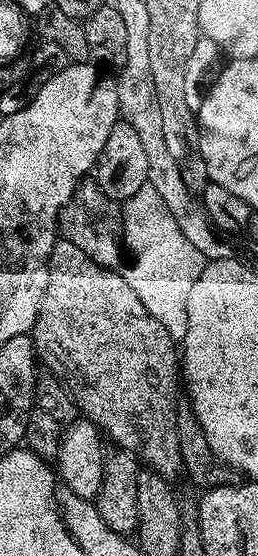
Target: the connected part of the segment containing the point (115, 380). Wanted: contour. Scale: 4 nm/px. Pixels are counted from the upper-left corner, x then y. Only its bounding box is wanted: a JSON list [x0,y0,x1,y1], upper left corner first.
[31,240,182,480]

